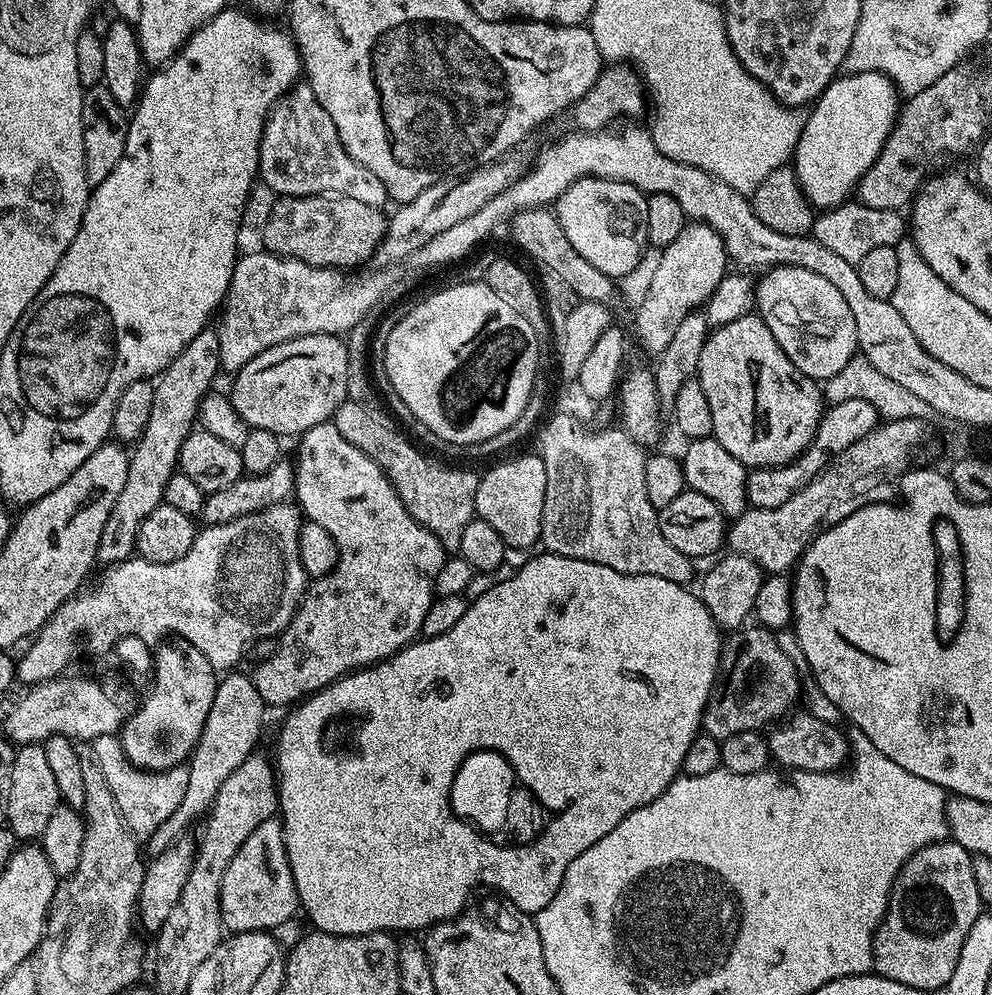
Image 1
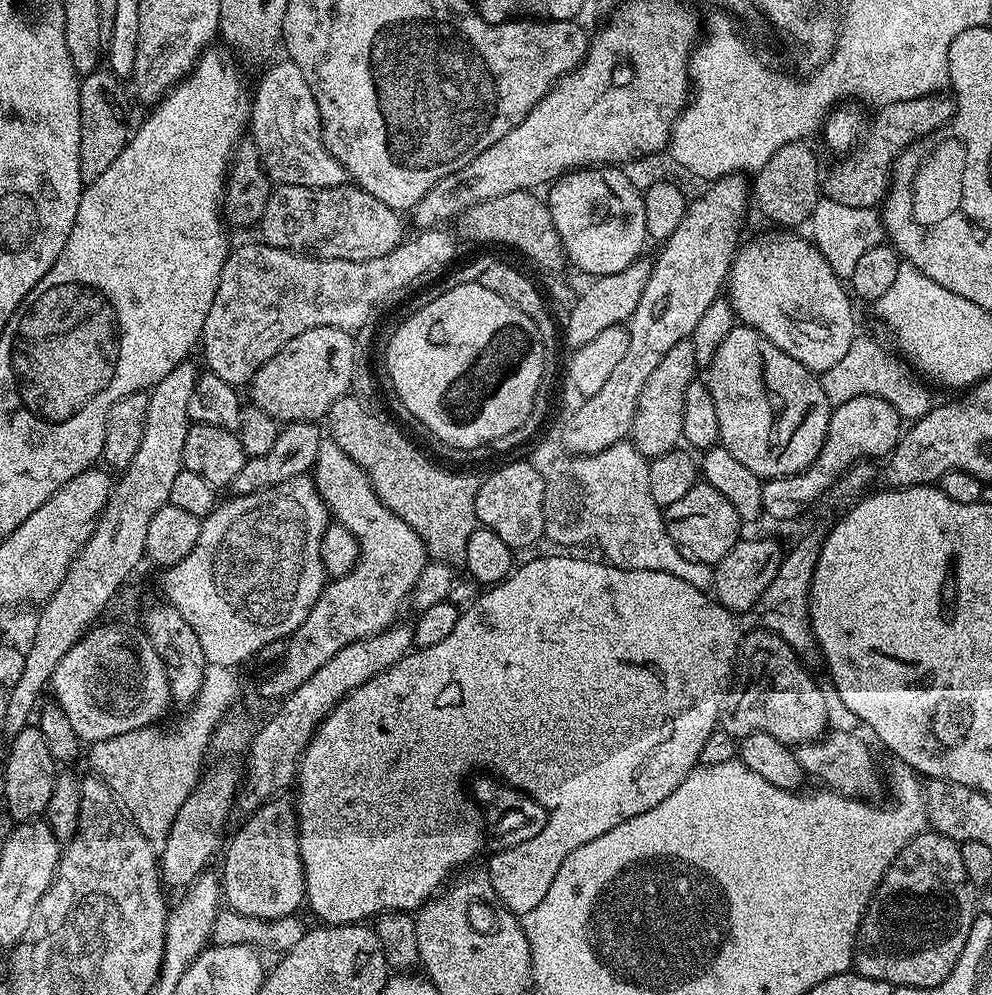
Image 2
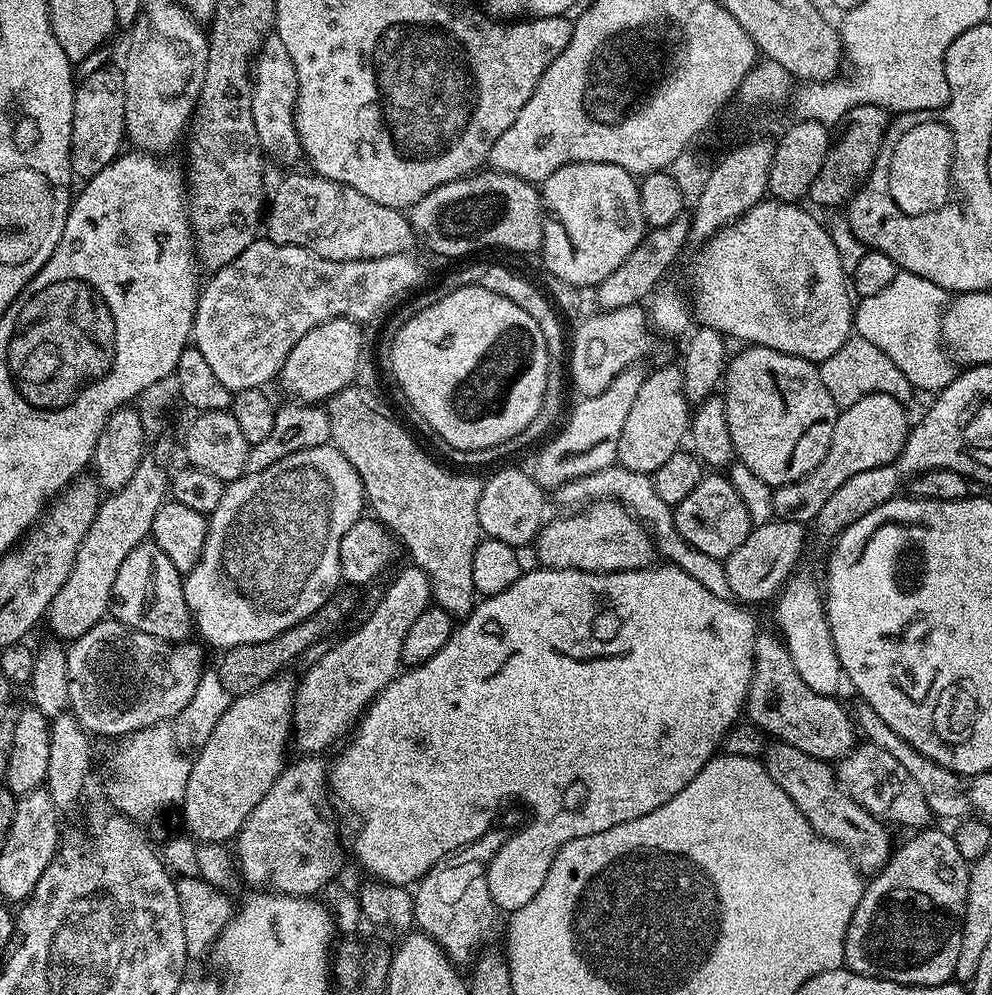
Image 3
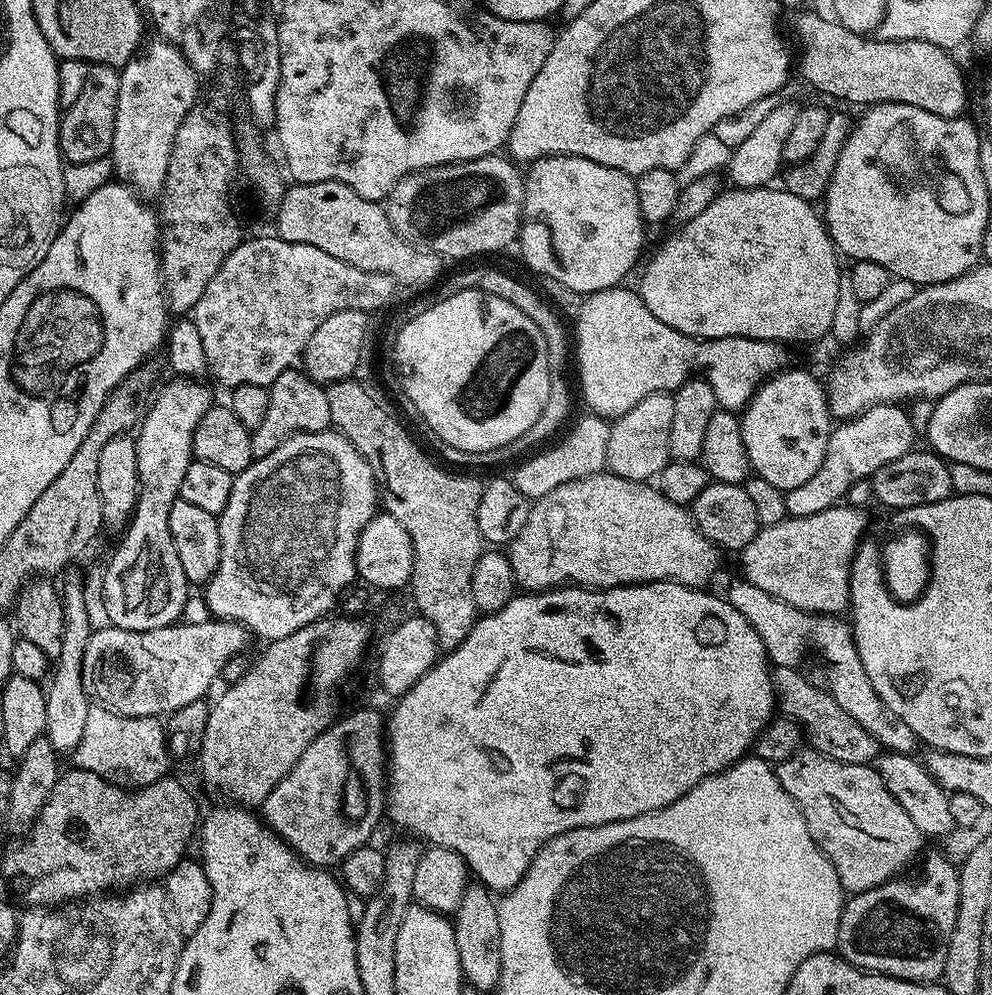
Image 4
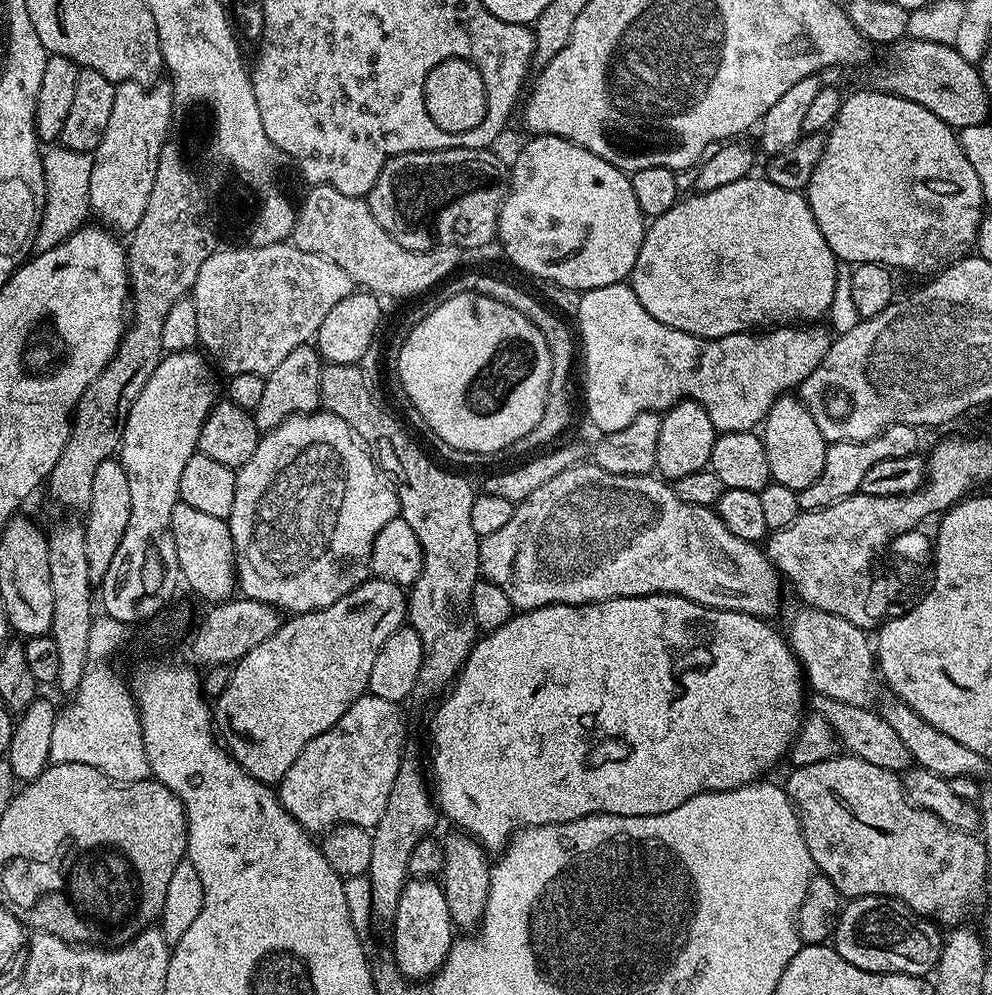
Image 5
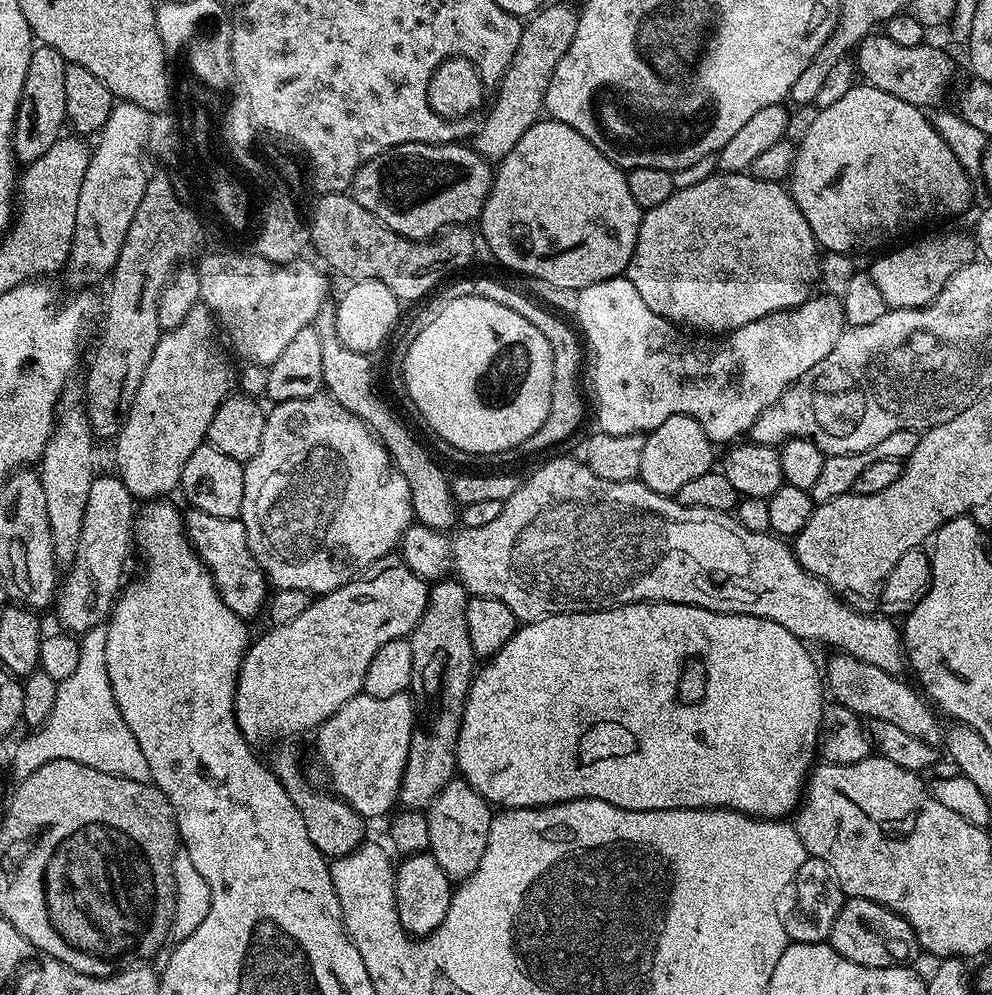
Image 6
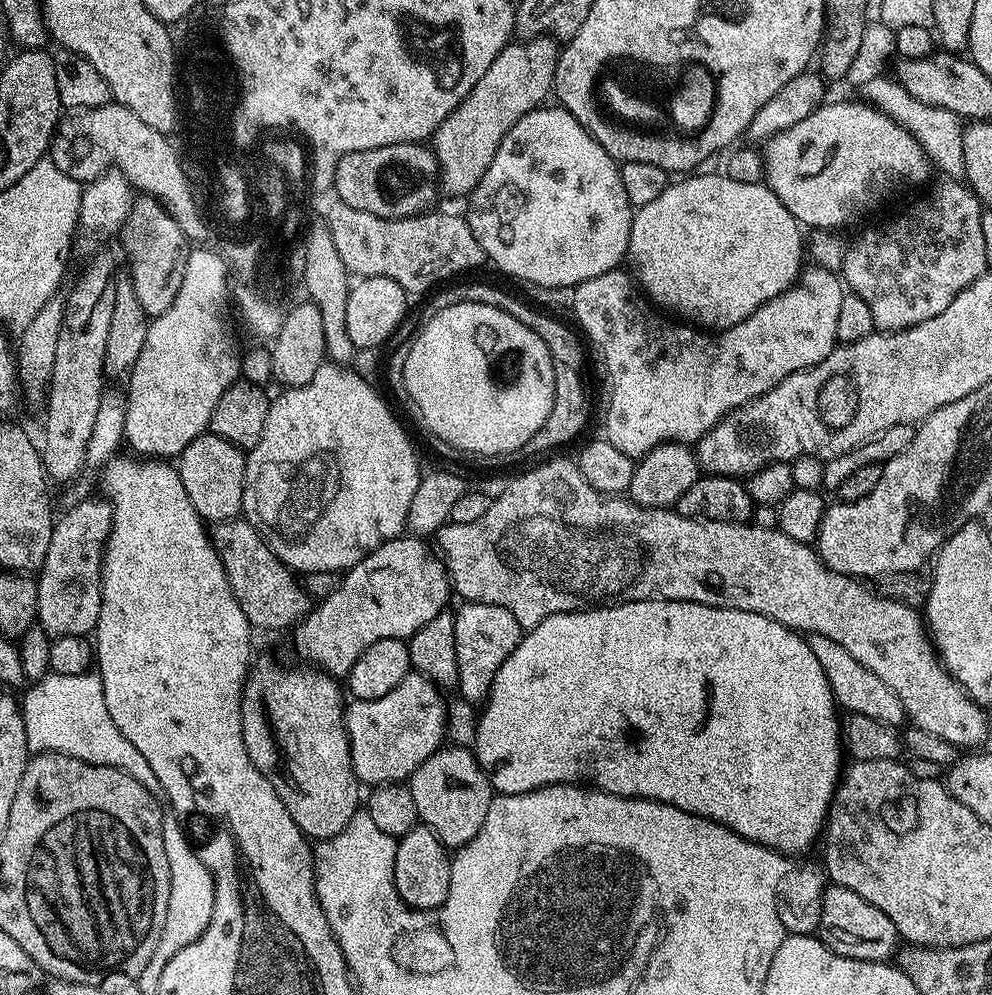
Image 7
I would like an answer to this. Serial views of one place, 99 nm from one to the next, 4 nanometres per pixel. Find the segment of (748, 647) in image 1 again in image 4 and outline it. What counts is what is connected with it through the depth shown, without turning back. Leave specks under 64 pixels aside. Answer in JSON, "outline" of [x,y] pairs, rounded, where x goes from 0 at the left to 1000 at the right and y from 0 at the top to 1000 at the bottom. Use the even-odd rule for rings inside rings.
{"outline":[[[782,671],[778,675],[780,704],[785,715],[796,724],[801,724],[808,733],[808,740],[829,760],[836,760],[845,766],[858,768],[879,768],[888,759],[888,748],[881,743],[841,702],[830,691],[822,691],[806,671]]]}

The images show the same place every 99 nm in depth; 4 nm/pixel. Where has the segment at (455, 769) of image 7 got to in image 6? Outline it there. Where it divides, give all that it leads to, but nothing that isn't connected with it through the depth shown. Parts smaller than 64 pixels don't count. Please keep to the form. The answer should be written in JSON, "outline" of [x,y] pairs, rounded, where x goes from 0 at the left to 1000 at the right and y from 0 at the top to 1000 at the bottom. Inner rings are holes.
{"outline":[[[457,782],[438,802],[438,806],[429,813],[429,819],[433,830],[431,856],[440,863],[442,870],[450,874],[453,884],[457,886],[471,884],[478,878],[478,874],[482,874],[486,858],[490,858],[498,819],[497,809],[467,782]]]}

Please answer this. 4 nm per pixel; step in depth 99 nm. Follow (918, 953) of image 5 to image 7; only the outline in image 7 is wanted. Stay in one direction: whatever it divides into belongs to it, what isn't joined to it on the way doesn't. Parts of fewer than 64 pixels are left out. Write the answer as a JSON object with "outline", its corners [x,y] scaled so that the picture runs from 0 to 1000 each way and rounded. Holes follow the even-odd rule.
{"outline":[[[844,888],[832,891],[828,905],[829,919],[825,941],[837,955],[853,963],[884,967],[894,966],[895,960],[904,956],[905,942],[901,927],[897,927],[897,923],[893,923],[893,919],[889,919],[885,911],[877,911],[877,907],[873,907],[873,903],[865,903],[861,894]]]}

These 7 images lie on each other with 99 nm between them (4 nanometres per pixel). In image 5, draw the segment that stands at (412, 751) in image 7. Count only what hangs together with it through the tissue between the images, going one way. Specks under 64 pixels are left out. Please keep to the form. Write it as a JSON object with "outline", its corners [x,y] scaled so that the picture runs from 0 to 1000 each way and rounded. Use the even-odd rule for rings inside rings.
{"outline":[[[374,697],[363,699],[321,742],[317,742],[296,762],[292,774],[283,782],[280,789],[280,799],[284,810],[311,838],[330,838],[340,828],[359,828],[362,832],[378,833],[389,814],[389,805],[393,802],[393,794],[397,791],[397,782],[401,782],[403,762],[407,758],[407,724],[403,721],[403,708],[389,706],[389,702],[381,702]]]}

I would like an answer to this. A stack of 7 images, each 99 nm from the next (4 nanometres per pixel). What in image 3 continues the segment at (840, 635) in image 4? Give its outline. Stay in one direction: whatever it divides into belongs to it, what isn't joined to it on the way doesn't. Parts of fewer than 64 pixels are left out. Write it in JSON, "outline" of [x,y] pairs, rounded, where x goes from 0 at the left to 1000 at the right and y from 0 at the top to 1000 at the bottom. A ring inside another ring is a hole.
{"outline":[[[618,468],[571,484],[567,489],[559,491],[558,498],[560,498],[561,505],[569,510],[566,512],[569,513],[584,513],[599,503],[622,503],[656,535],[662,556],[666,560],[670,559],[673,562],[670,564],[674,568],[696,577],[696,581],[700,581],[700,585],[712,589],[712,593],[716,593],[716,597],[721,597],[723,601],[739,602],[736,584],[732,581],[730,563],[706,556],[703,552],[698,551],[693,544],[686,542],[680,529],[678,508],[667,505],[667,501],[663,501],[663,492],[659,492],[656,477],[641,475],[639,472],[633,472],[626,468]],[[875,709],[867,710],[867,713],[861,716],[861,720],[865,725],[865,732],[870,741],[876,747],[888,751],[889,754],[896,755],[912,771],[913,776],[917,778],[917,782],[925,787],[925,790],[928,791],[932,799],[933,808],[938,810],[941,821],[945,823],[952,822],[954,824],[963,823],[962,825],[965,825],[977,819],[980,811],[976,804],[975,793],[969,781],[958,774],[954,774],[953,771],[946,770],[945,767],[929,759],[927,755],[922,754],[908,739],[898,734],[897,730],[894,730],[889,722],[885,722],[885,718],[881,716],[879,711]]]}

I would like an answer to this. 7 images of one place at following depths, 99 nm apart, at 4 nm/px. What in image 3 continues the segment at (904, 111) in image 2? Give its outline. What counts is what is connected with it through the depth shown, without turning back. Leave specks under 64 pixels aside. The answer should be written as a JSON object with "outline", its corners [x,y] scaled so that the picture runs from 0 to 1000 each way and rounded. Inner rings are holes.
{"outline":[[[880,105],[858,109],[853,118],[853,124],[846,130],[848,131],[847,138],[844,141],[842,138],[836,144],[833,163],[829,163],[829,171],[825,171],[825,179],[821,179],[821,183],[818,184],[814,200],[820,201],[827,209],[843,209],[846,205],[847,208],[854,206],[877,175],[885,151],[889,147],[891,130],[896,124],[897,114],[894,109],[886,109]]]}

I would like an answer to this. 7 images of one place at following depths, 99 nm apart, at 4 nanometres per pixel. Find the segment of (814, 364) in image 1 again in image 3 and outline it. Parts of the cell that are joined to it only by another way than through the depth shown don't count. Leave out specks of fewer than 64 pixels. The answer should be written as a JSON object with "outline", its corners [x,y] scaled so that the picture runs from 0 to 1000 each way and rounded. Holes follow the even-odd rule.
{"outline":[[[771,199],[762,205],[752,215],[748,215],[738,225],[721,233],[713,243],[705,246],[706,254],[698,261],[698,302],[697,309],[700,318],[706,321],[705,325],[712,330],[729,335],[731,339],[739,338],[742,342],[750,342],[751,347],[765,348],[767,350],[779,350],[785,354],[791,354],[804,360],[813,360],[820,364],[831,363],[842,353],[846,352],[855,343],[861,334],[861,297],[857,292],[857,277],[851,273],[849,262],[846,259],[845,250],[841,247],[836,230],[831,225],[827,226],[813,210],[806,209],[805,204],[793,205],[787,201]]]}

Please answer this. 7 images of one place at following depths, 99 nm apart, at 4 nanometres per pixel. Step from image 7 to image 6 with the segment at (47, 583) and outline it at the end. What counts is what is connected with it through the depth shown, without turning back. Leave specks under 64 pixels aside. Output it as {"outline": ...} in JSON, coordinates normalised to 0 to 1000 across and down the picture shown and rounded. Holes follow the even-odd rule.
{"outline":[[[112,476],[113,478],[101,478],[98,477],[93,483],[91,488],[91,496],[87,501],[87,515],[83,517],[83,535],[81,537],[81,548],[77,554],[77,560],[73,567],[68,568],[66,577],[64,576],[63,582],[58,587],[58,594],[54,602],[54,612],[56,611],[56,619],[60,622],[59,630],[61,632],[68,633],[73,637],[84,637],[89,635],[93,630],[99,630],[104,628],[108,624],[112,614],[113,608],[118,599],[121,598],[123,594],[123,584],[126,582],[125,579],[125,566],[129,563],[129,547],[131,551],[131,544],[135,539],[135,511],[133,515],[133,507],[135,507],[135,501],[131,496],[131,492],[127,492],[127,488],[121,483],[120,477]]]}

